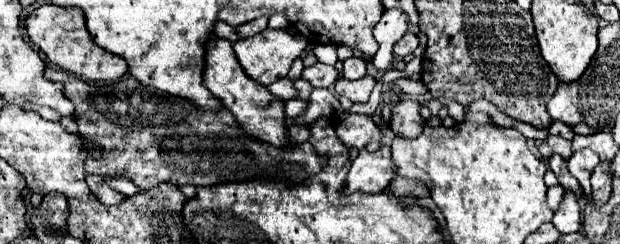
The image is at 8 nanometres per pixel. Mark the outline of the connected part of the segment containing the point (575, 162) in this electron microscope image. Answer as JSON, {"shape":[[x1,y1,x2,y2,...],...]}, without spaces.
{"shape":[[577,150,567,160,567,168,579,180,579,184,583,186,587,200,589,200,589,188,591,188,589,178,591,178,591,172,595,170,597,164,599,164,599,156,593,150]]}

